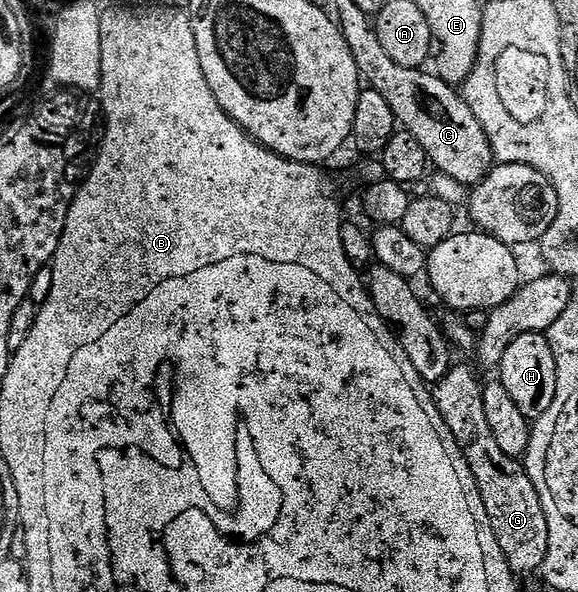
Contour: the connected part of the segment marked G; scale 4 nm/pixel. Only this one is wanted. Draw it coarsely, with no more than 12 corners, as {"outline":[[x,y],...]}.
{"outline":[[455,364],[431,391],[514,574],[547,558],[524,463],[503,454],[481,381]]}

